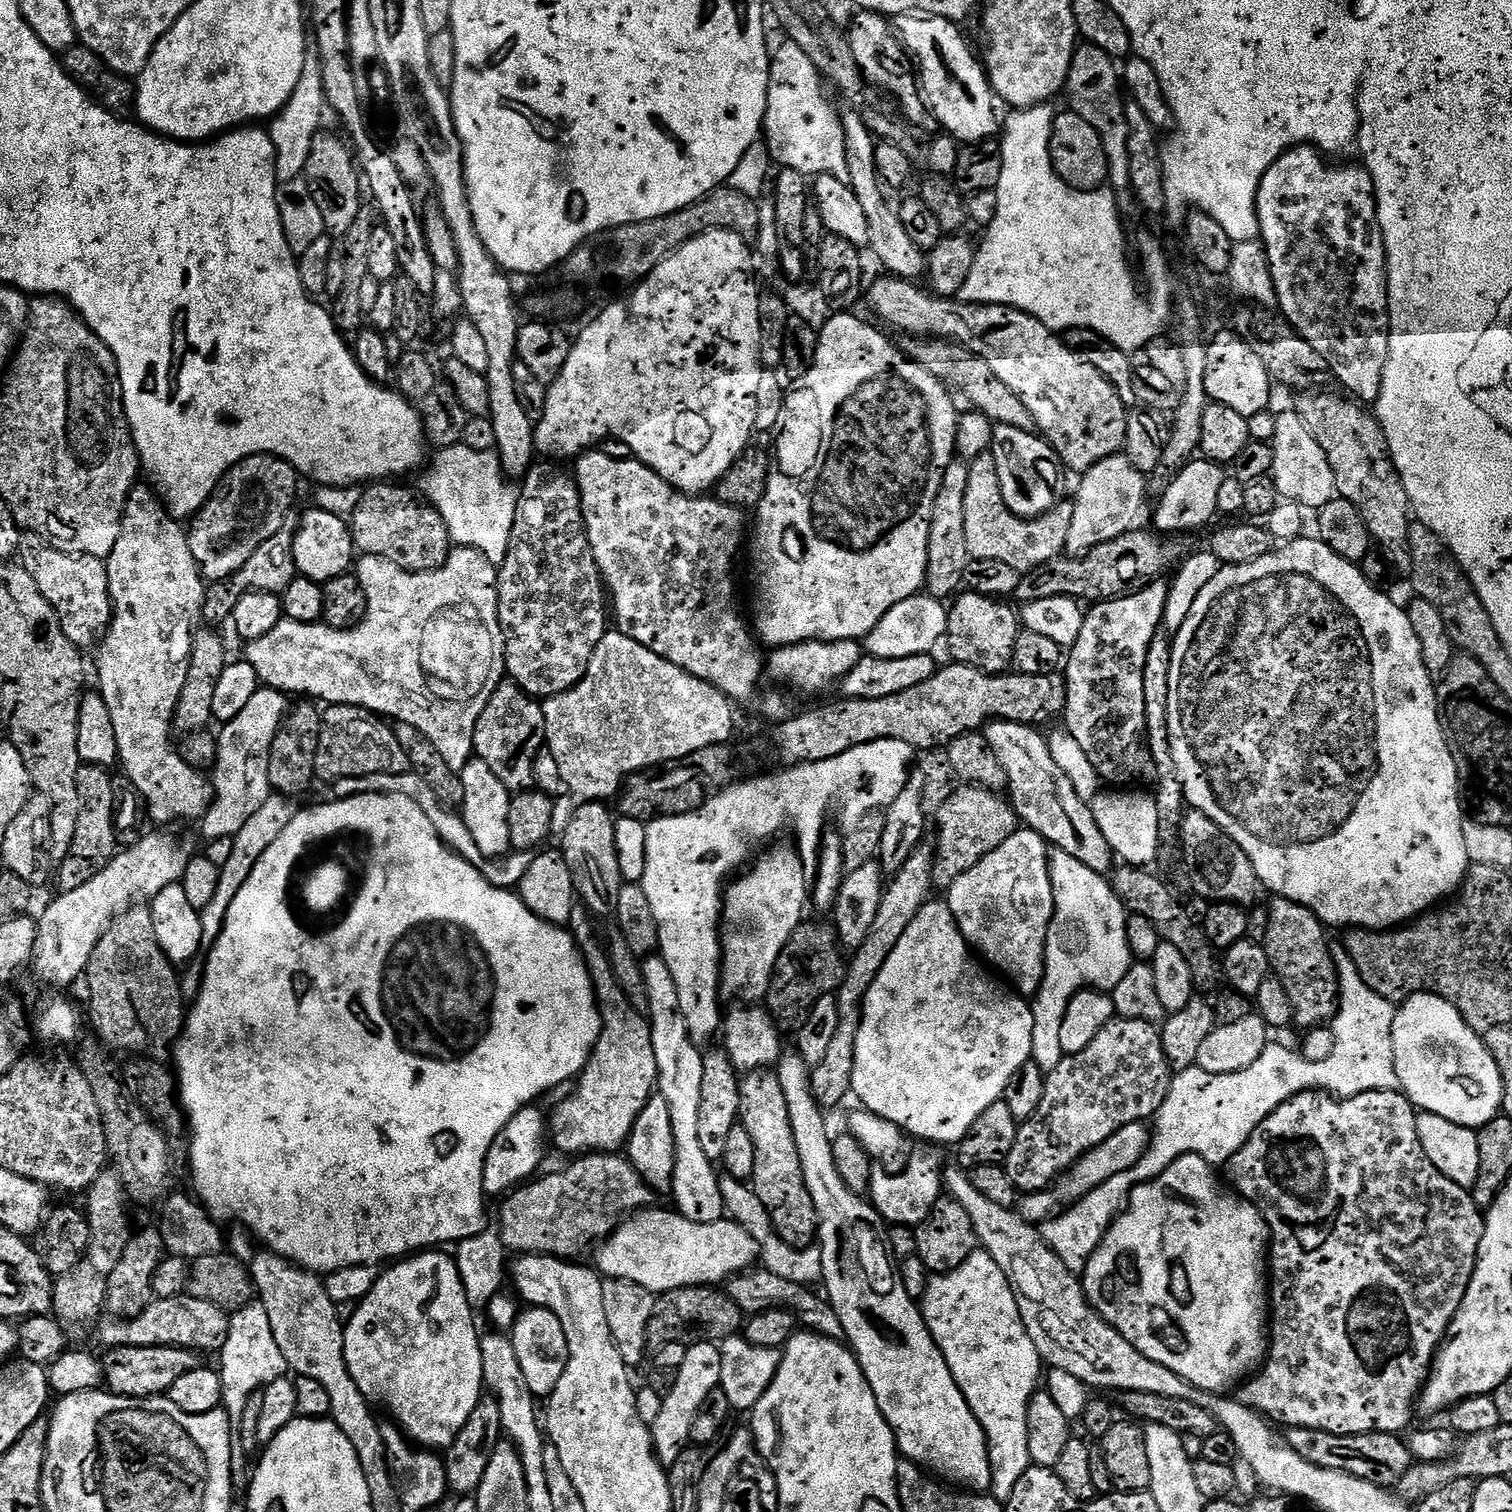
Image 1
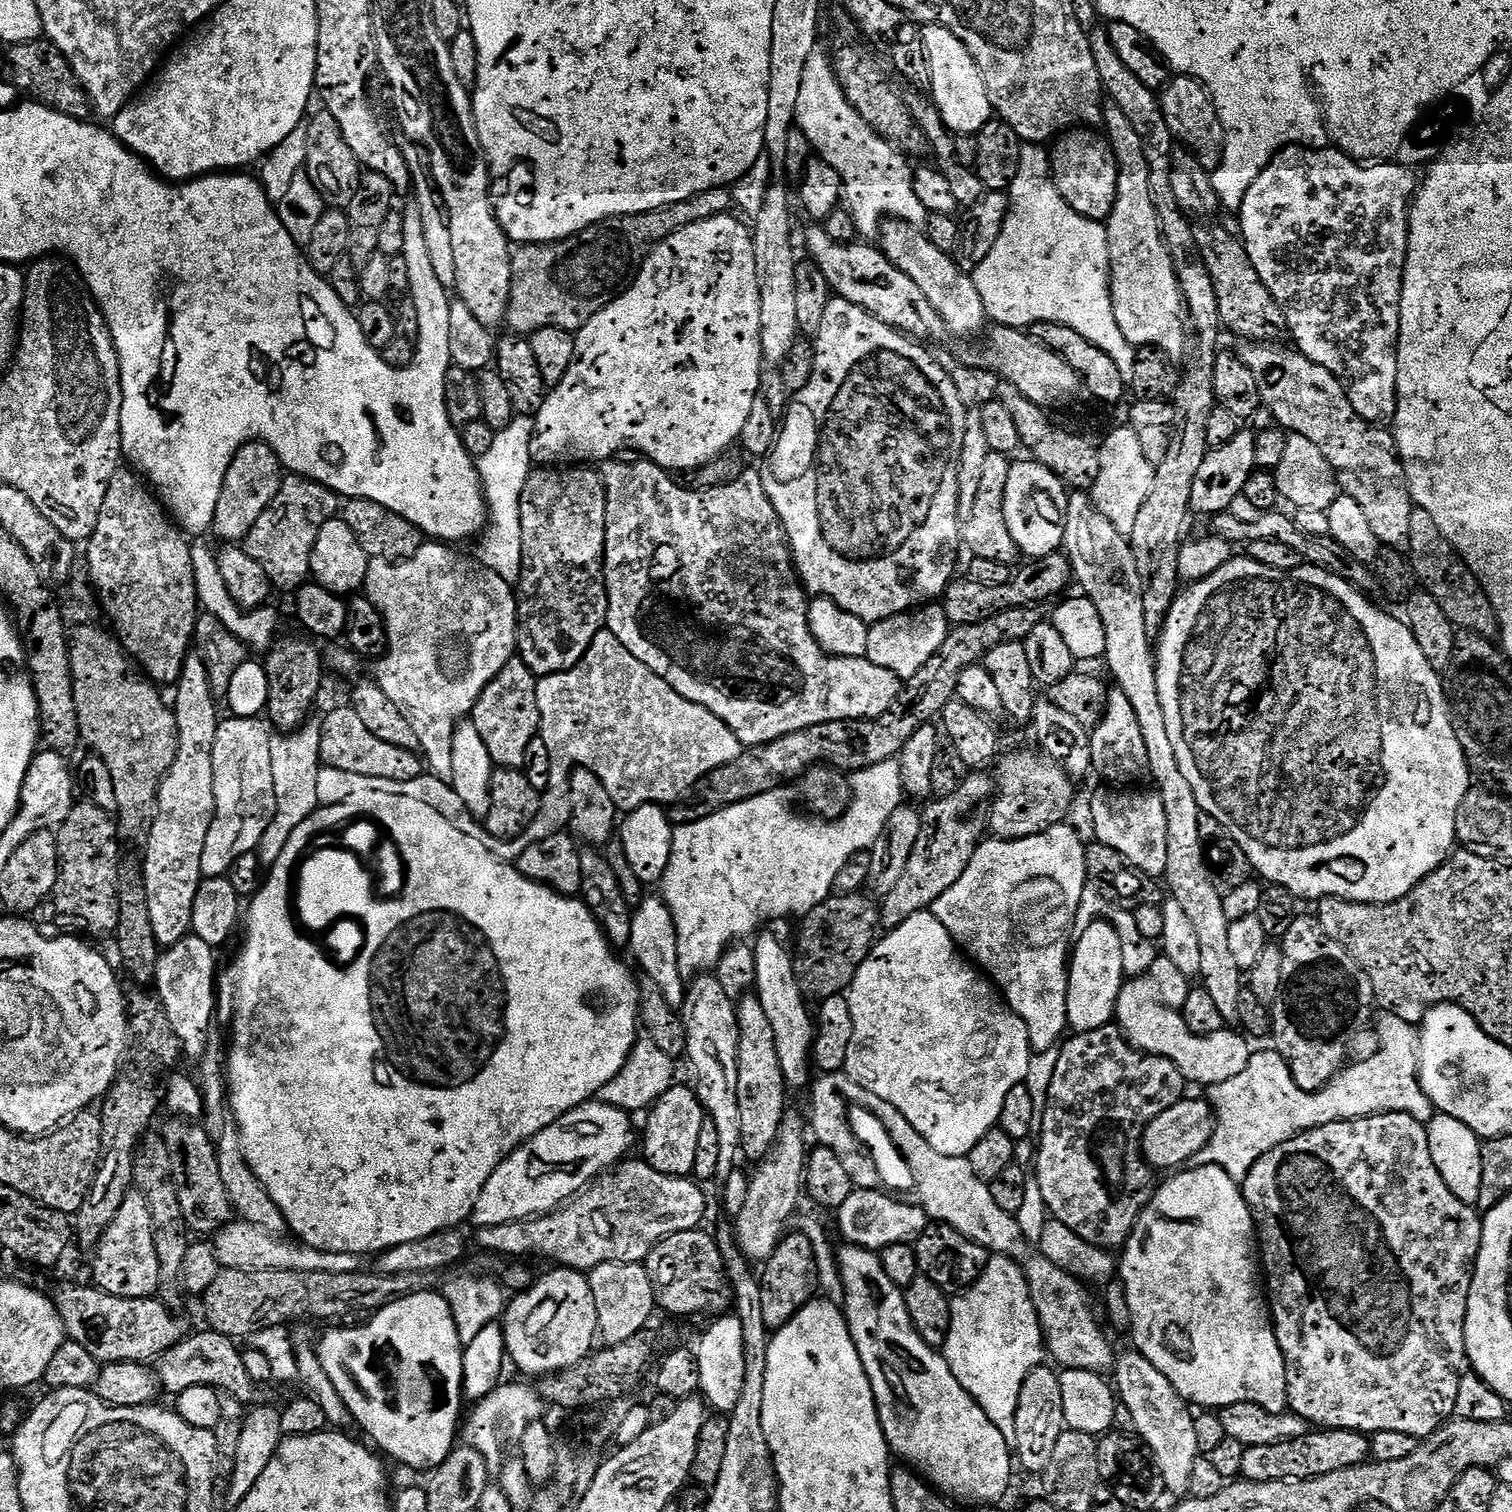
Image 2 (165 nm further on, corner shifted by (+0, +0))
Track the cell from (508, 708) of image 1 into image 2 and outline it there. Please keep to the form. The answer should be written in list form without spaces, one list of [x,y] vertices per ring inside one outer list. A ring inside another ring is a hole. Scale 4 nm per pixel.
[[[514,658],[506,662],[502,670],[498,670],[494,682],[482,690],[478,702],[472,707],[470,723],[478,729],[482,742],[486,742],[486,750],[490,750],[493,765],[523,769],[526,748],[540,731],[537,679],[524,660]]]

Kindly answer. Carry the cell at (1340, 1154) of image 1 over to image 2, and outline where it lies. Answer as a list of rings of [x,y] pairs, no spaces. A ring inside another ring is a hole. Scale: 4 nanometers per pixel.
[[[1384,1112],[1374,1116],[1359,1116],[1357,1120],[1334,1120],[1320,1124],[1294,1138],[1274,1146],[1248,1172],[1242,1181],[1244,1201],[1252,1212],[1258,1233],[1258,1252],[1262,1257],[1262,1272],[1266,1277],[1266,1292],[1270,1297],[1272,1323],[1278,1346],[1286,1362],[1288,1407],[1309,1425],[1321,1429],[1348,1428],[1351,1432],[1371,1434],[1382,1430],[1398,1430],[1417,1438],[1432,1436],[1456,1416],[1458,1382],[1466,1368],[1468,1351],[1464,1323],[1468,1313],[1468,1295],[1472,1285],[1472,1269],[1476,1266],[1482,1242],[1484,1222],[1473,1205],[1450,1194],[1450,1186],[1442,1182],[1434,1158],[1430,1158],[1428,1130],[1406,1113]]]

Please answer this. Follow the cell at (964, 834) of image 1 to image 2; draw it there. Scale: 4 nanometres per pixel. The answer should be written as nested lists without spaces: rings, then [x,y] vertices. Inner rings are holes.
[[[1039,751],[1006,752],[999,757],[994,768],[996,781],[988,809],[987,831],[998,840],[1021,840],[1065,823],[1069,819],[1072,799],[1076,796],[1073,777],[1065,772],[1061,764]]]

